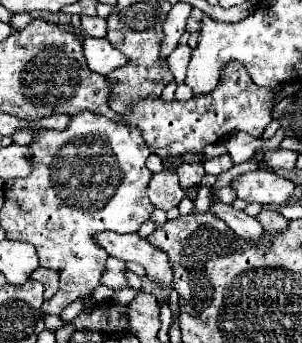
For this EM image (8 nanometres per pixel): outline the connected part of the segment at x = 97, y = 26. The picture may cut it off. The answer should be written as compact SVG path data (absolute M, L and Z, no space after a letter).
M82 17L82 31L86 37L106 37L106 21L102 17Z

